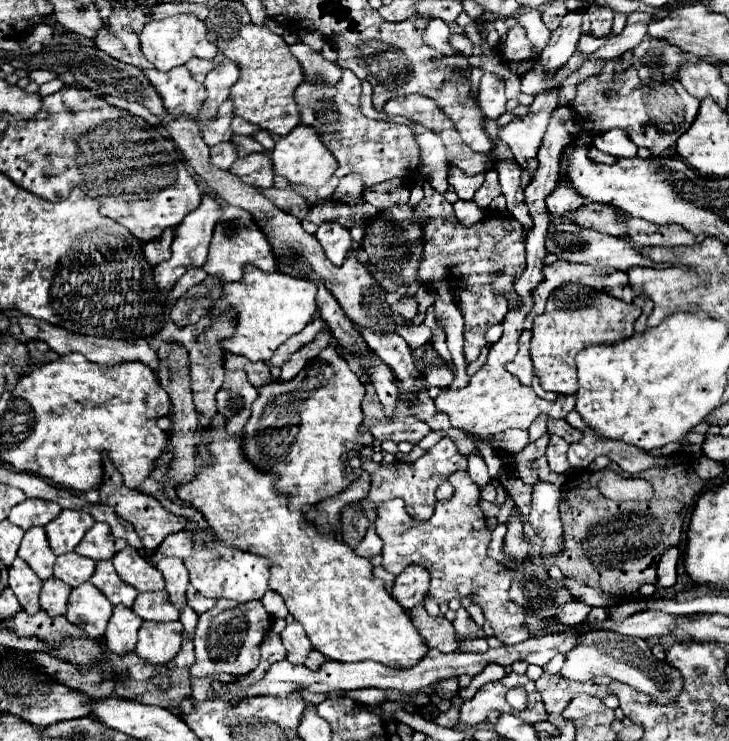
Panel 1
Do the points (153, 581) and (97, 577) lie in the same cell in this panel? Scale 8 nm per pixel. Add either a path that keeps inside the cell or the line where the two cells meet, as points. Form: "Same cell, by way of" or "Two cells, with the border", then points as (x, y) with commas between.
Two cells, with the border (111, 560), (118, 576), (126, 584), (133, 586), (139, 593)

